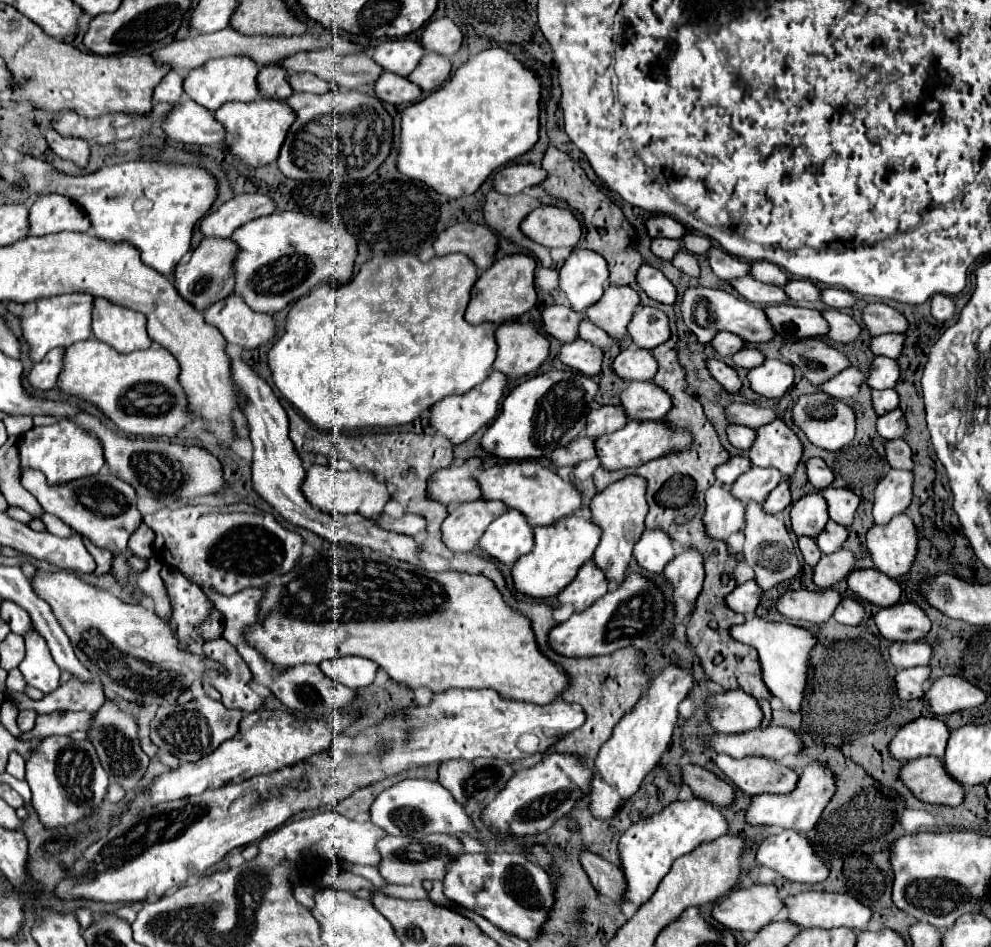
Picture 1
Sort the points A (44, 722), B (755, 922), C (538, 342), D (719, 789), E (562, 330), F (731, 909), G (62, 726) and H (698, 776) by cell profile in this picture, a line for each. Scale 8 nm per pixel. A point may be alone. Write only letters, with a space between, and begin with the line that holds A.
A G
B F
C
D H
E

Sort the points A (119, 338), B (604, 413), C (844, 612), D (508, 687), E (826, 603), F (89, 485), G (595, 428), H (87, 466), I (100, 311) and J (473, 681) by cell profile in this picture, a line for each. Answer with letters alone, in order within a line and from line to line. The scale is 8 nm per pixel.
A I
B G
C
D J
E
F
H

